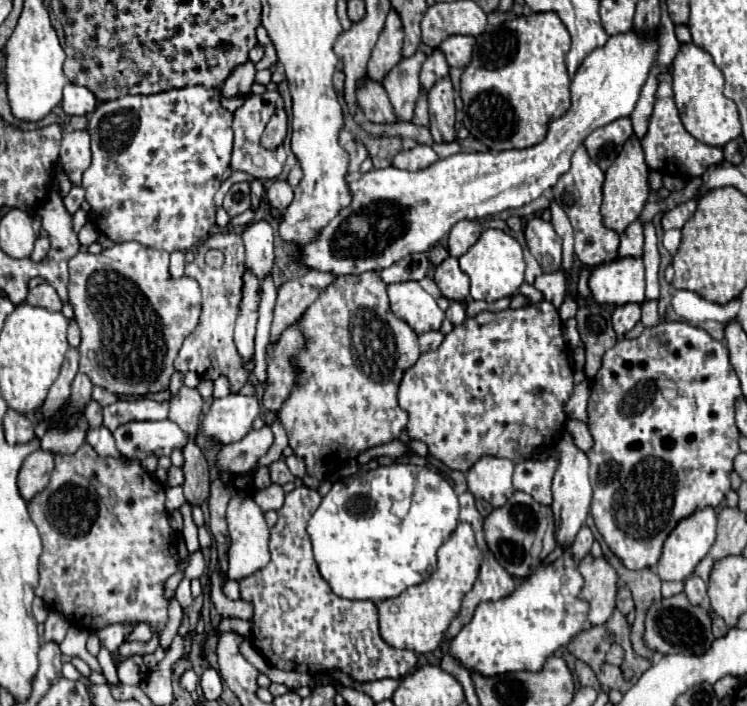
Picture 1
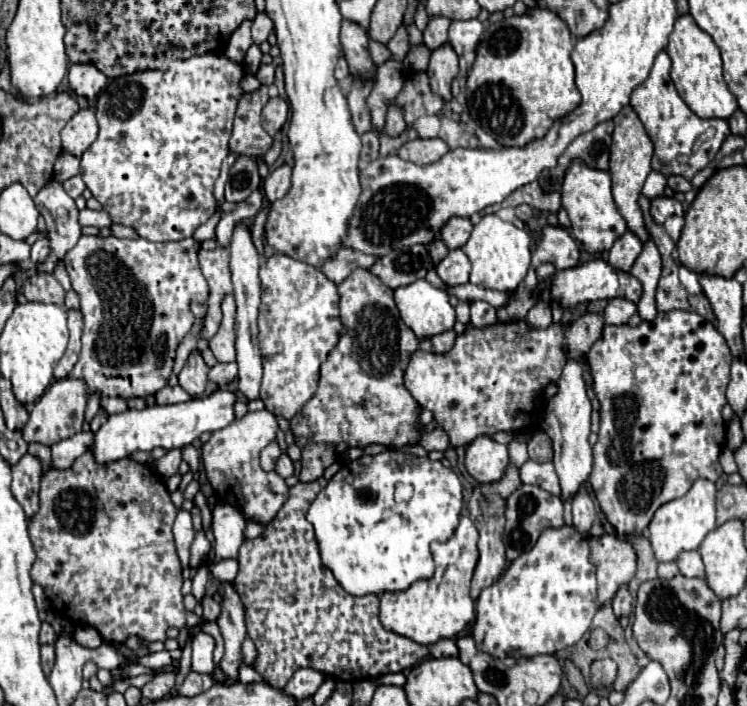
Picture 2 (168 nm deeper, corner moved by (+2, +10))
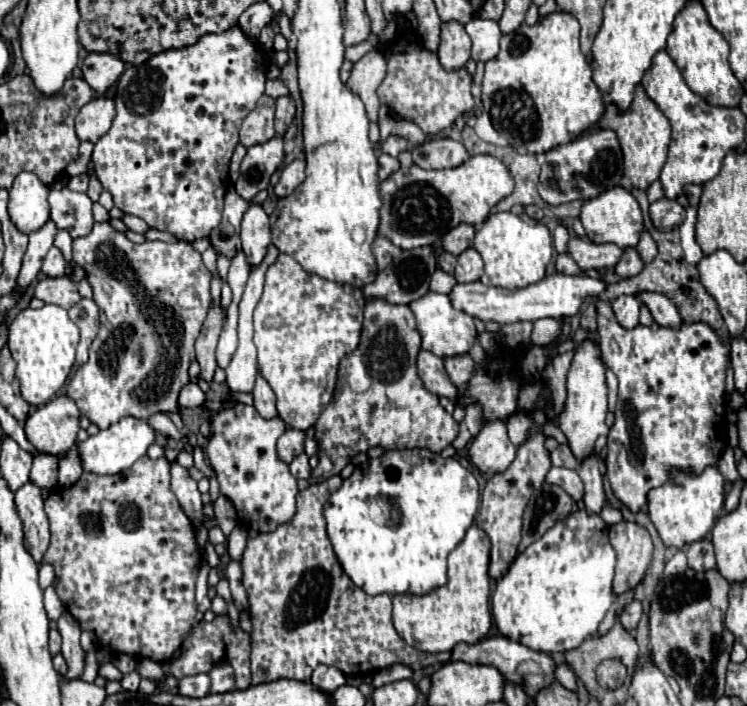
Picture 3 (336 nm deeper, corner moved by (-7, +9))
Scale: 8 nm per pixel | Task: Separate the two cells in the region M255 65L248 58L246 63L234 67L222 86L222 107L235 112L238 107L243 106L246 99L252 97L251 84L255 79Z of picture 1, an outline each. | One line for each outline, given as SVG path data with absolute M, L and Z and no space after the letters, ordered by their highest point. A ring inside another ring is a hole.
M248 58L246 63L241 63L238 67L234 67L234 71L231 71L231 74L223 83L222 96L231 98L251 92L251 84L253 84L256 74L255 65Z
M246 93L245 95L237 95L236 97L231 98L222 98L221 103L222 107L225 109L235 112L238 107L242 107L243 103L245 103L246 99L249 99L249 97L252 97L252 93Z

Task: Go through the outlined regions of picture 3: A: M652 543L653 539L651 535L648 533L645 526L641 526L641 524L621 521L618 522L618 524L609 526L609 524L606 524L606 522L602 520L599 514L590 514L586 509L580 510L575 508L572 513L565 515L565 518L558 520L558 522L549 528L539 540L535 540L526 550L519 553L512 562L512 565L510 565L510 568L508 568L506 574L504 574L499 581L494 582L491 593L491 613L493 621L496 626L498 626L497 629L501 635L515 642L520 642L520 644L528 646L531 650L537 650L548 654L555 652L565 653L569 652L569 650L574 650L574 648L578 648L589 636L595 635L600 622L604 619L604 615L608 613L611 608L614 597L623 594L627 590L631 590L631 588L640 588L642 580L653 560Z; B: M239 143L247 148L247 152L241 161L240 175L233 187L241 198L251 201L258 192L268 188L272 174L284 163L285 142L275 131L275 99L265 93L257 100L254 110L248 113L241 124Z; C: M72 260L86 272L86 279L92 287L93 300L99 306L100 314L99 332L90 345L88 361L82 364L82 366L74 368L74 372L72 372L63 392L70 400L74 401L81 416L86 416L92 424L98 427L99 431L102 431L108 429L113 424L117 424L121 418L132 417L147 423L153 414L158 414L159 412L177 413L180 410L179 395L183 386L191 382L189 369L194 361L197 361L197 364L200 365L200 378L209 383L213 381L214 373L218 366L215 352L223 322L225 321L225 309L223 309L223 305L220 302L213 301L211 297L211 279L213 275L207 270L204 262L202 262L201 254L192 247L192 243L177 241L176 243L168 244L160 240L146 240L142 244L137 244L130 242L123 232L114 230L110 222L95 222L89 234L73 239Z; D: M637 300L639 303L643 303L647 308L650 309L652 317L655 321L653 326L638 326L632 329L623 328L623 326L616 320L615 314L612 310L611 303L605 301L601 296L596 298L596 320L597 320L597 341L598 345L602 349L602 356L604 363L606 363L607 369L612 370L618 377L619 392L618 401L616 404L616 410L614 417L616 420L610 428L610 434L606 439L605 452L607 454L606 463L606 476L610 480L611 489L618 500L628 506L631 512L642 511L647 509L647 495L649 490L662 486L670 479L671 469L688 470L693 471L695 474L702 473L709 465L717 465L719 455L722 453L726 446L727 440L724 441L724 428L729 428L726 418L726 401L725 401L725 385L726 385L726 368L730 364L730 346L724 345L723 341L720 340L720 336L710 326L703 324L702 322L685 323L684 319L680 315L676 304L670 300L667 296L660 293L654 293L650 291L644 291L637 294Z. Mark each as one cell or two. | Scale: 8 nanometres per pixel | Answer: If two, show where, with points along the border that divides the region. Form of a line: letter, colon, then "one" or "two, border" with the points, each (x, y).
A: two, border (609, 526), (606, 531), (609, 543), (616, 554), (612, 580), (613, 592), (616, 595)
B: two, border (276, 136), (274, 135), (266, 141), (254, 143), (247, 149)
C: two, border (212, 300), (195, 339), (194, 352), (196, 360)
D: two, border (684, 322), (679, 328), (655, 325)

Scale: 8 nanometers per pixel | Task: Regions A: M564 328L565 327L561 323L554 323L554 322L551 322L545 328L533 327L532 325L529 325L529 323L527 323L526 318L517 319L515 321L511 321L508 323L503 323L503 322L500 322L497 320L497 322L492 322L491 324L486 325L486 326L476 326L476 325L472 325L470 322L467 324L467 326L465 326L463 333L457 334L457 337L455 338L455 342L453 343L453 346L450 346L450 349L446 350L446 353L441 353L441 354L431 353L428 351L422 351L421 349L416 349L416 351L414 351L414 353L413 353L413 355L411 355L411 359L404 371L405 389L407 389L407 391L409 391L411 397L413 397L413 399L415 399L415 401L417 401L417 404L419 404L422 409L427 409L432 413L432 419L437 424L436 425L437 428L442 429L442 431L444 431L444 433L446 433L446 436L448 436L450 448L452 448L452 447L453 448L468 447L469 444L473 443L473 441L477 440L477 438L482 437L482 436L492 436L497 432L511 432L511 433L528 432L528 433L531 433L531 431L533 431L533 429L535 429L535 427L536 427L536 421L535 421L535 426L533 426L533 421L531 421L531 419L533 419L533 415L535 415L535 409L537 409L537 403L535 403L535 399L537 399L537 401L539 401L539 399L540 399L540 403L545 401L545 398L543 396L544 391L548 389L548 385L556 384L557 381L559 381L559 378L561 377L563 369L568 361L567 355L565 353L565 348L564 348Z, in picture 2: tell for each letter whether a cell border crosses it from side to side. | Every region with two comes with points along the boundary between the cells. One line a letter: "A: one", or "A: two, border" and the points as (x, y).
A: one

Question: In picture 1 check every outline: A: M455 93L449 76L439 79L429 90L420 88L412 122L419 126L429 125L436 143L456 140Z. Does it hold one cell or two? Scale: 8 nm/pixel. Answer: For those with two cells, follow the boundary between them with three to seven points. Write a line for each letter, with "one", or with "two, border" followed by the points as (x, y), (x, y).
A: two, border (428, 90), (427, 112), (429, 124)

